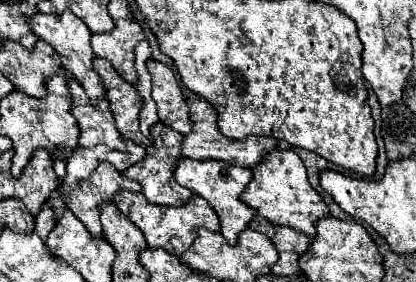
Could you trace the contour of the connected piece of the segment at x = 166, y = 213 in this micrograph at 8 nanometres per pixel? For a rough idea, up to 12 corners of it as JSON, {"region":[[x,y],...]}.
{"region":[[120,191],[114,203],[144,233],[148,247],[182,255],[200,227],[220,231],[198,195],[182,207]]}

